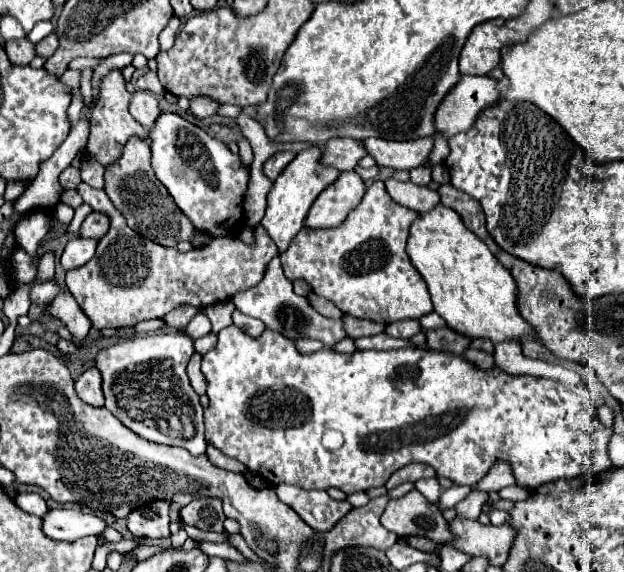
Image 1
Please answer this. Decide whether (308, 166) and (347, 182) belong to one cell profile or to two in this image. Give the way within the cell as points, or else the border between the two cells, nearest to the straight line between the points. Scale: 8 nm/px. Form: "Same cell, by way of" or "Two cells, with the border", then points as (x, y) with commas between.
Two cells, with the border (305, 226), (304, 223), (312, 203), (320, 196), (324, 189), (332, 186), (332, 183), (343, 172)

